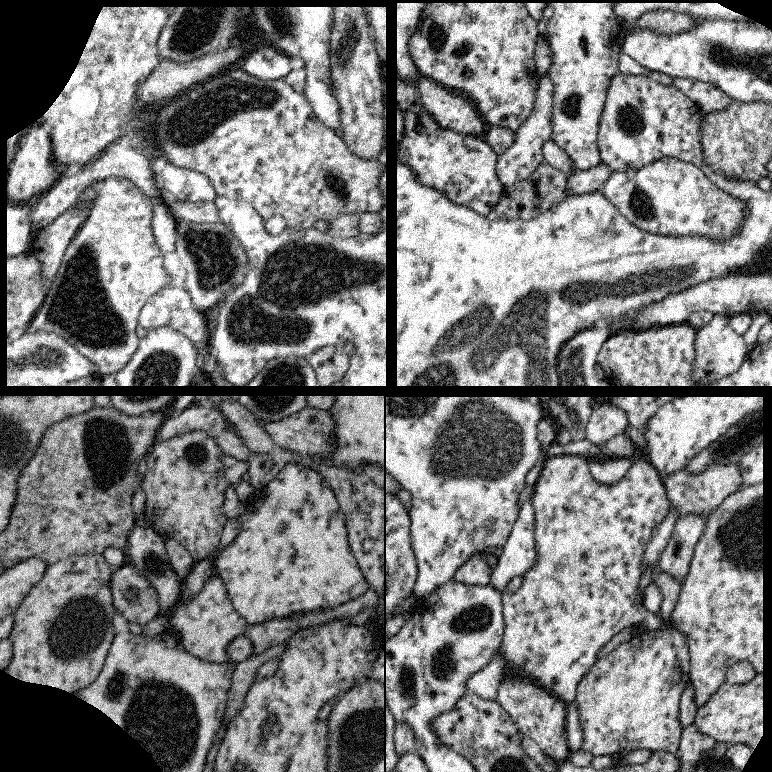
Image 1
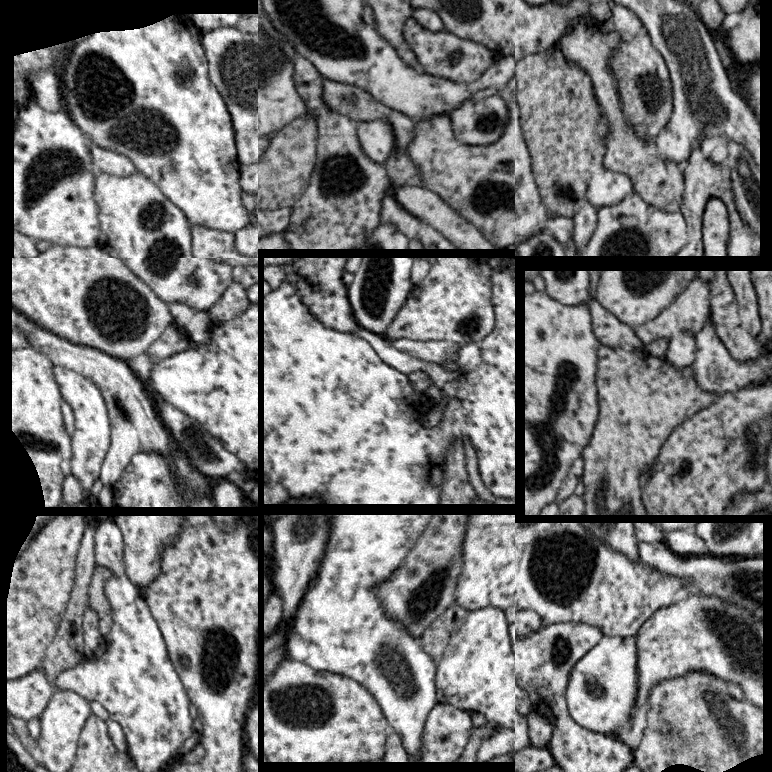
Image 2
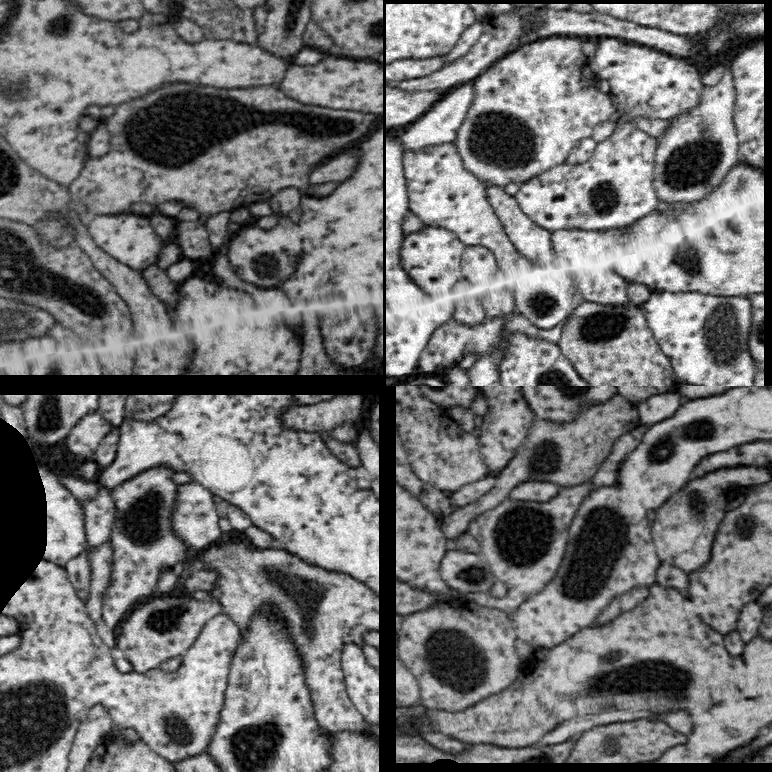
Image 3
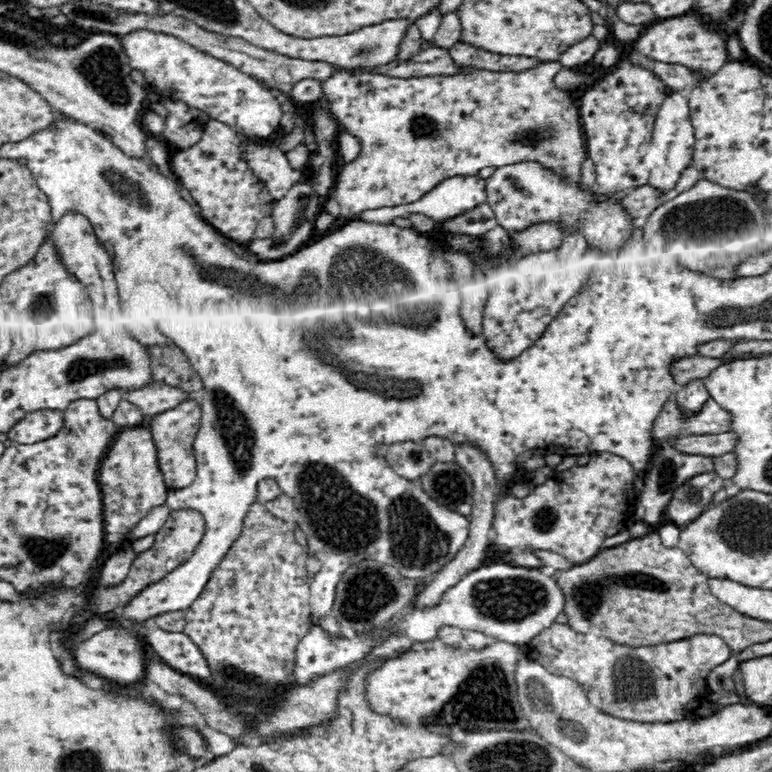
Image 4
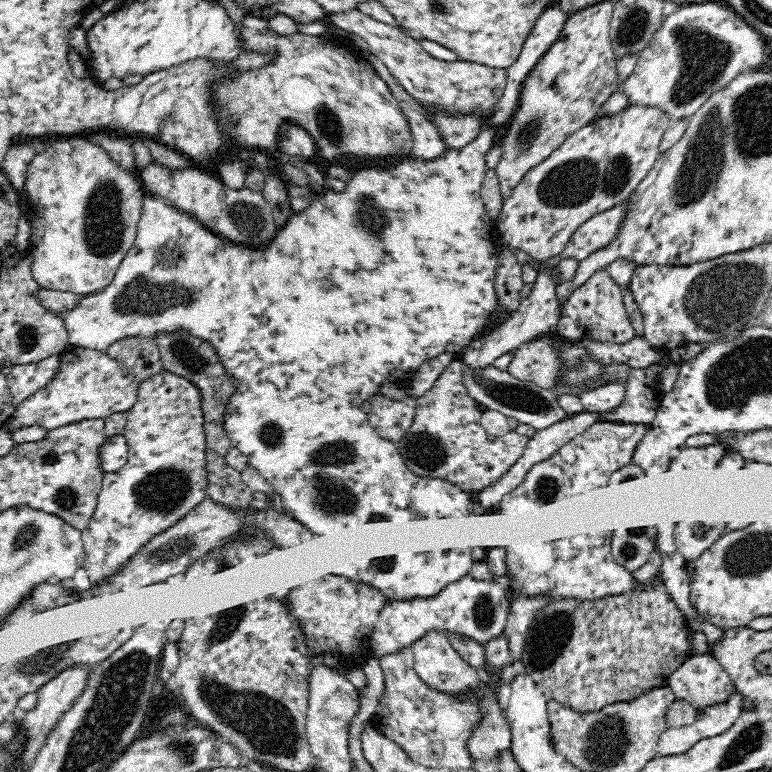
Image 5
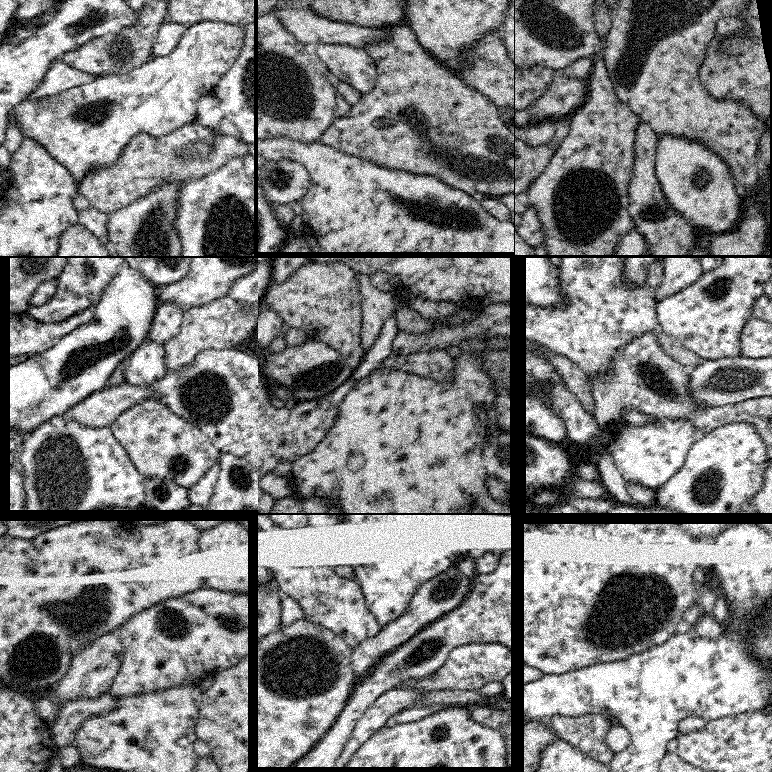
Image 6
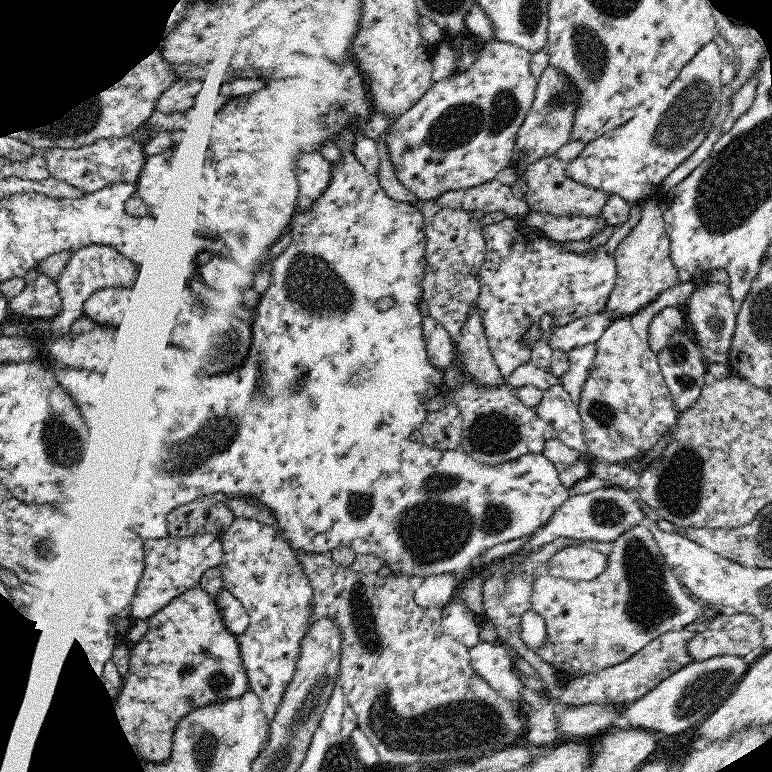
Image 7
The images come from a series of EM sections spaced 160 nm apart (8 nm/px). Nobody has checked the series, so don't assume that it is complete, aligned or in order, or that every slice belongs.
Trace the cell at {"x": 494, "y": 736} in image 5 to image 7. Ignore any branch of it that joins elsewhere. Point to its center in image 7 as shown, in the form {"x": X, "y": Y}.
{"x": 577, "y": 563}

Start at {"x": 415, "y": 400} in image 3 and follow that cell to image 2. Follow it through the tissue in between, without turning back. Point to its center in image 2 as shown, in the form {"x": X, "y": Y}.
{"x": 454, "y": 304}

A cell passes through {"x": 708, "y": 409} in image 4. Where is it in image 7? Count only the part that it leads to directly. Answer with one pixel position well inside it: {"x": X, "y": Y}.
{"x": 643, "y": 258}

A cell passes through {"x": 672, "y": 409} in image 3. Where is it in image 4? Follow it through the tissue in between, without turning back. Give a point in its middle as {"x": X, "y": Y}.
{"x": 389, "y": 361}

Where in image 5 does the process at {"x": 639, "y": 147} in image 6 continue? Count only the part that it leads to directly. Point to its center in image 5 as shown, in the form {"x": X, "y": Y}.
{"x": 59, "y": 473}

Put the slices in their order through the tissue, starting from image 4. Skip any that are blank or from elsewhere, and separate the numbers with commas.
4, 1, 7, 5, 2, 6, 3

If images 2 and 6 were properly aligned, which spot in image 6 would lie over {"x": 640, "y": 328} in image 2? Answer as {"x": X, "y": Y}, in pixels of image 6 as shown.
{"x": 334, "y": 107}

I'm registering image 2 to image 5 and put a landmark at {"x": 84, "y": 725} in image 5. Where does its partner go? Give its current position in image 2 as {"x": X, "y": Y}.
{"x": 758, "y": 608}

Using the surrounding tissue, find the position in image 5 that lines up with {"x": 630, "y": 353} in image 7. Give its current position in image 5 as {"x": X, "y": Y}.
{"x": 601, "y": 454}

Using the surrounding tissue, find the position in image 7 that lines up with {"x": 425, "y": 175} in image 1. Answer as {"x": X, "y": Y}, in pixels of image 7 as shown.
{"x": 288, "y": 575}

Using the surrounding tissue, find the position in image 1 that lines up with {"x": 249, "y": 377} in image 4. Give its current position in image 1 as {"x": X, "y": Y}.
{"x": 477, "y": 268}

